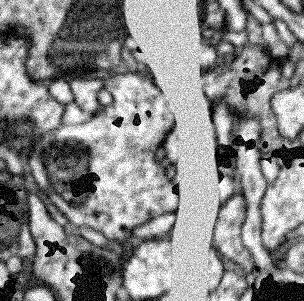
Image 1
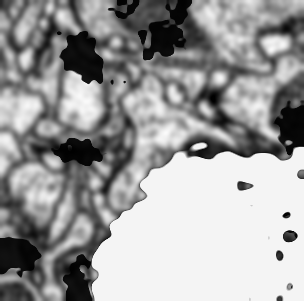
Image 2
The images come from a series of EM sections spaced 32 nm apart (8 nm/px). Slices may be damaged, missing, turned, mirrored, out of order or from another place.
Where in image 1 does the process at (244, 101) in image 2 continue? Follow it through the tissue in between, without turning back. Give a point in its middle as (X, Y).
(0, 93)

